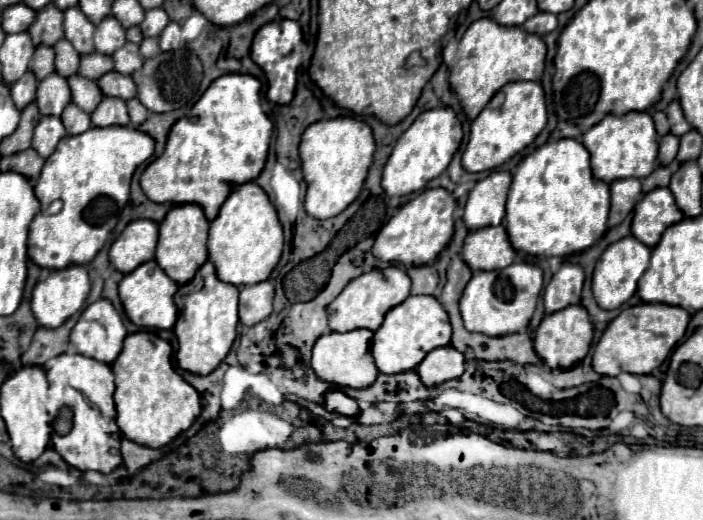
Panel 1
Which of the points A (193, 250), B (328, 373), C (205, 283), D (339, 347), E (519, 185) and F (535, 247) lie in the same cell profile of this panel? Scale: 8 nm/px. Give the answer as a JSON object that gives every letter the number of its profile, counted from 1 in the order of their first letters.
{"A":1,"B":2,"C":3,"D":2,"E":4,"F":4}

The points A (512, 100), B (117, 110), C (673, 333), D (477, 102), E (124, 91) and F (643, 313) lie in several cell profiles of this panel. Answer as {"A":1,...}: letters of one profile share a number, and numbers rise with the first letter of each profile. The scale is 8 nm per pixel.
{"A":1,"B":2,"C":3,"D":4,"E":5,"F":3}

